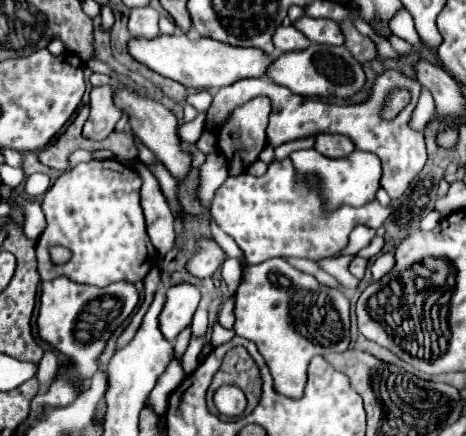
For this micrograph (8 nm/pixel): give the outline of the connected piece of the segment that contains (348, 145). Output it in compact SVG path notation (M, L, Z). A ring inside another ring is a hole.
M320 134L316 136L314 148L328 158L344 158L354 152L354 142L342 134Z

